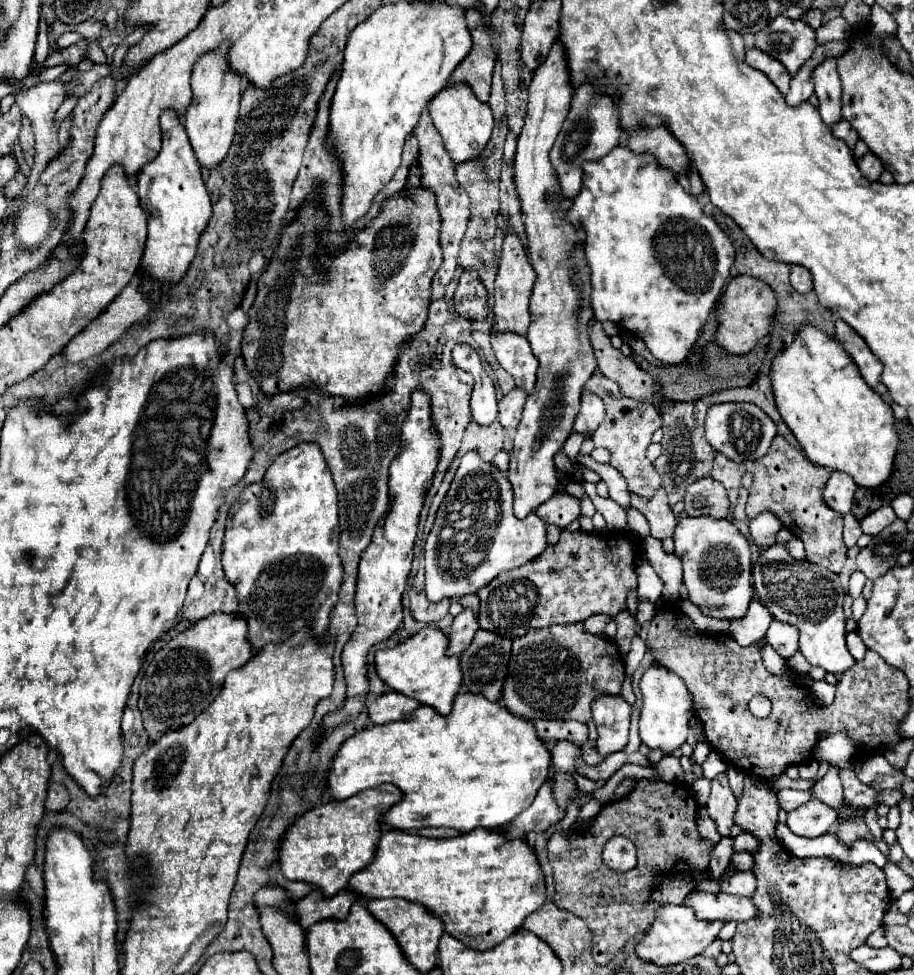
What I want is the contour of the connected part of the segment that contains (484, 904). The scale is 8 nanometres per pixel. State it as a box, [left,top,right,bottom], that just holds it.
[349,829,547,951]

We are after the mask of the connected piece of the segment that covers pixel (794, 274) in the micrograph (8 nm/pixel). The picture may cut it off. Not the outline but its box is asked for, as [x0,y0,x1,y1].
[791,265,813,293]

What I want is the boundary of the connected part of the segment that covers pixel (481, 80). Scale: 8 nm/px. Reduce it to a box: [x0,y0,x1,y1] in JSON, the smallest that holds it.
[449,9,495,103]

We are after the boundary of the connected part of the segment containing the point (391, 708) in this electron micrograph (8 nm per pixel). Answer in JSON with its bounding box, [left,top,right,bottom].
[369,691,421,725]

